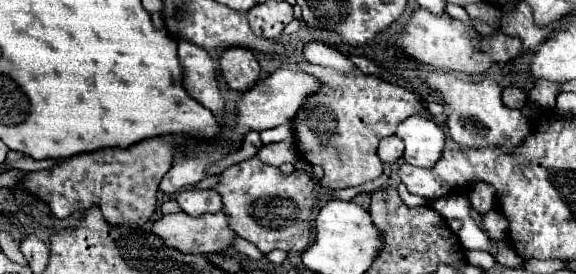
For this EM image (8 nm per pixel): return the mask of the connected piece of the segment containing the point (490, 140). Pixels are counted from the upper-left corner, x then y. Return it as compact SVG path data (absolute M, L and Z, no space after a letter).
M428 72L426 86L440 94L446 112L444 126L456 144L462 148L516 148L524 136L530 132L530 122L520 110L512 110L502 102L502 88L492 80L484 78L482 82L460 80L456 72Z

